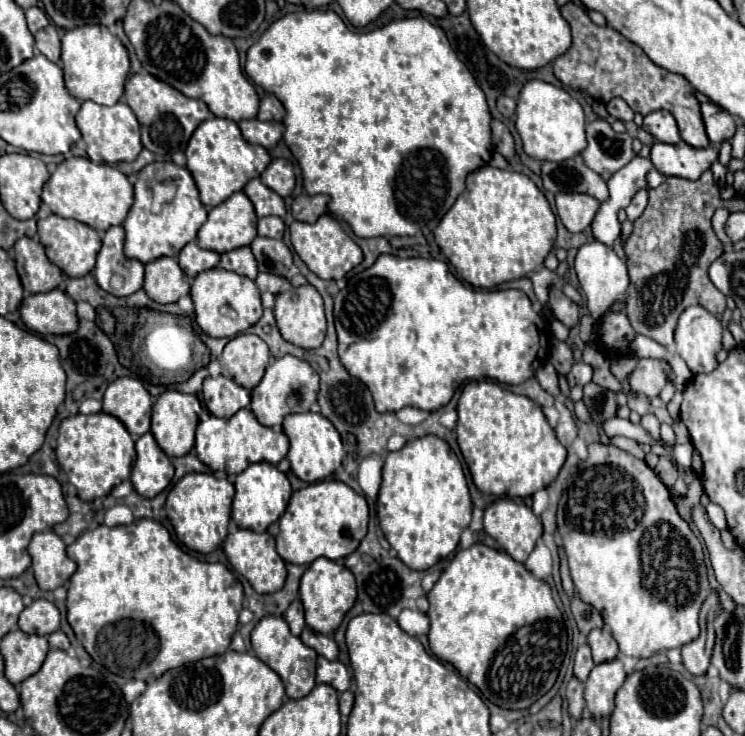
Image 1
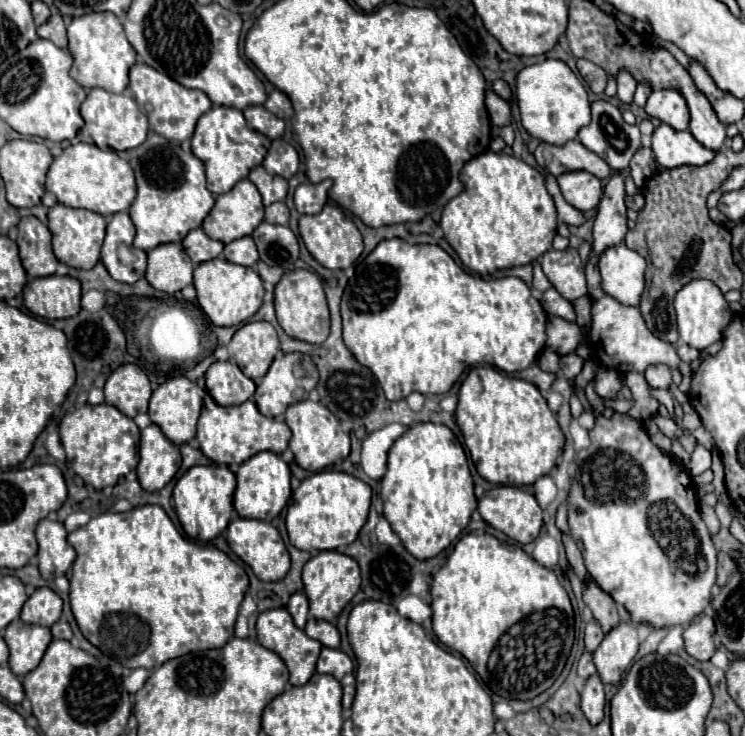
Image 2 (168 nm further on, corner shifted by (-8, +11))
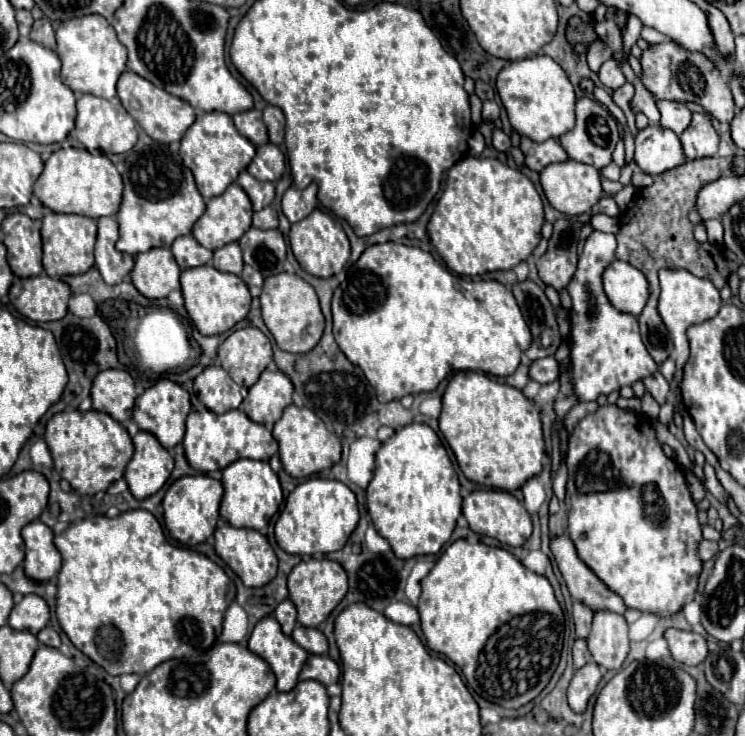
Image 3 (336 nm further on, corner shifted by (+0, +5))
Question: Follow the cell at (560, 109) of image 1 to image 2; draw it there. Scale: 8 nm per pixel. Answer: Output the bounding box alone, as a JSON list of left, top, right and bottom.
[516,58,590,144]

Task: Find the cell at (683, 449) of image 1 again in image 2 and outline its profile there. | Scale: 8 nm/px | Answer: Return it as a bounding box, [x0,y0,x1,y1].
[688,444,712,474]

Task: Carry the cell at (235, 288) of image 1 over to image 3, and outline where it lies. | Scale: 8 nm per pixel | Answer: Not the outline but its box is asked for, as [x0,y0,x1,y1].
[180,264,250,336]

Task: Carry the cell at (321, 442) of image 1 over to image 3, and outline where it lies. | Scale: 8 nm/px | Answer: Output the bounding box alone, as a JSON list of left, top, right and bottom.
[274,404,342,478]

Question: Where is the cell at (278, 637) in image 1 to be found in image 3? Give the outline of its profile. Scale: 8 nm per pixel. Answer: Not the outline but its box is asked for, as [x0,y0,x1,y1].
[248,616,308,692]

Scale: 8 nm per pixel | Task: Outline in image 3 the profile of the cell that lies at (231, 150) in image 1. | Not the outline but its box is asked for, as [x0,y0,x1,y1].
[180,112,256,200]

